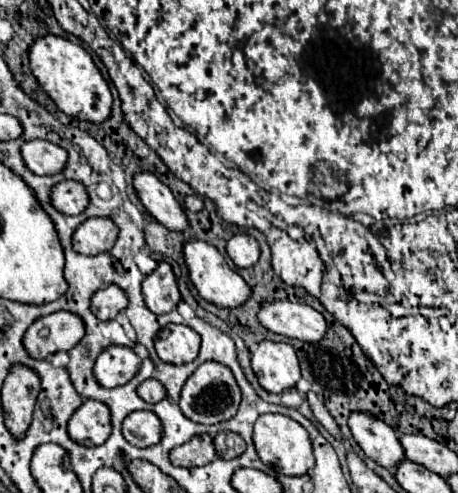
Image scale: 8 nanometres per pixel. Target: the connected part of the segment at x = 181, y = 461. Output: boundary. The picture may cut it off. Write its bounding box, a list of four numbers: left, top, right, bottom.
[170,435,216,467]

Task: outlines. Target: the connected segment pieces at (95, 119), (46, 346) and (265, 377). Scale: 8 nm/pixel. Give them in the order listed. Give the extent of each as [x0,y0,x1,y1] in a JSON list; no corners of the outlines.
[[30,35,112,123],[24,311,84,359],[252,341,302,393]]

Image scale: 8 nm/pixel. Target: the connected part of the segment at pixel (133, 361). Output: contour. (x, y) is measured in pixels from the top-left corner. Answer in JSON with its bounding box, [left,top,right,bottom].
[94,345,142,387]

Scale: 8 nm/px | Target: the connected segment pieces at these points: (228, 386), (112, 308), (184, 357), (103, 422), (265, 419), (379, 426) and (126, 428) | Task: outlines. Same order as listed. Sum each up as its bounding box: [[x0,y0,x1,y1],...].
[[180,361,242,425],[92,285,128,321],[156,325,200,365],[68,399,110,445],[254,413,314,475],[348,413,404,469],[122,411,162,447]]

